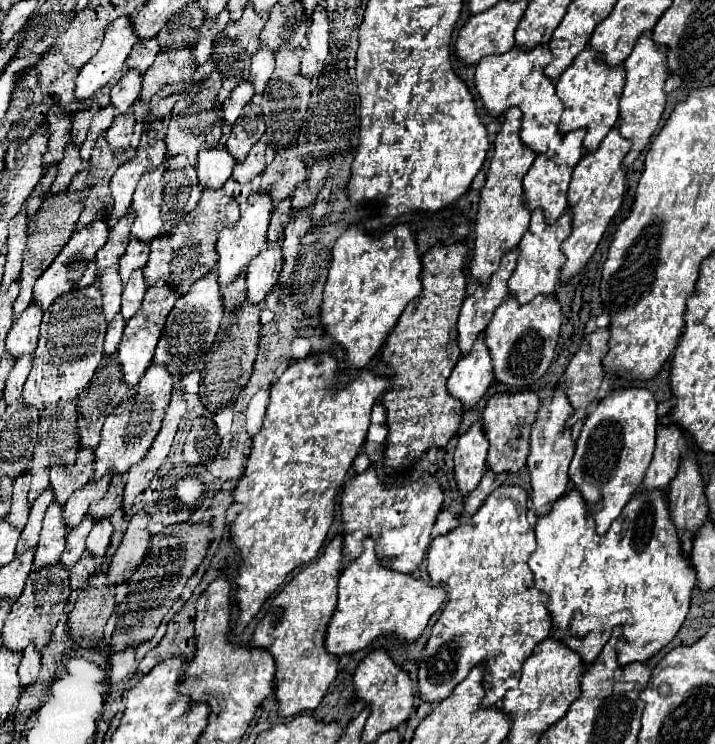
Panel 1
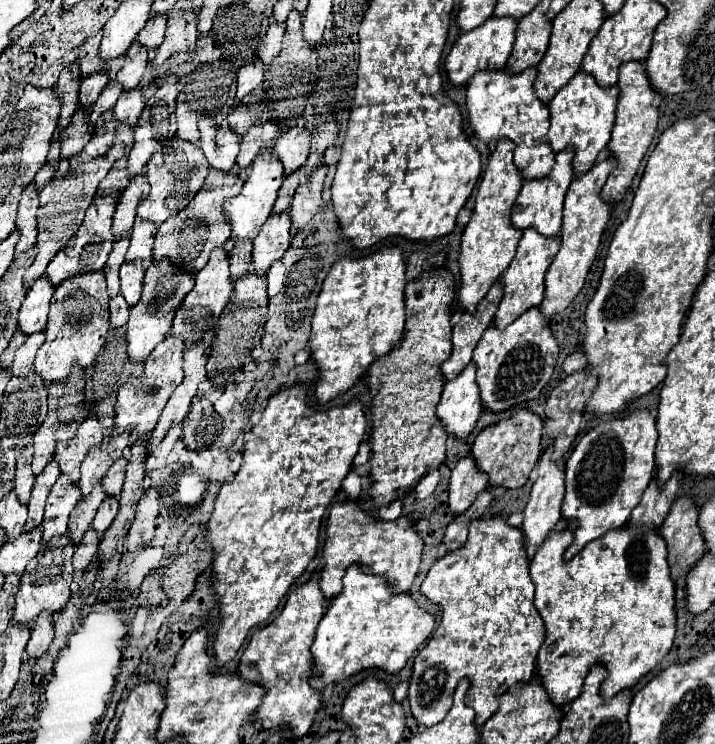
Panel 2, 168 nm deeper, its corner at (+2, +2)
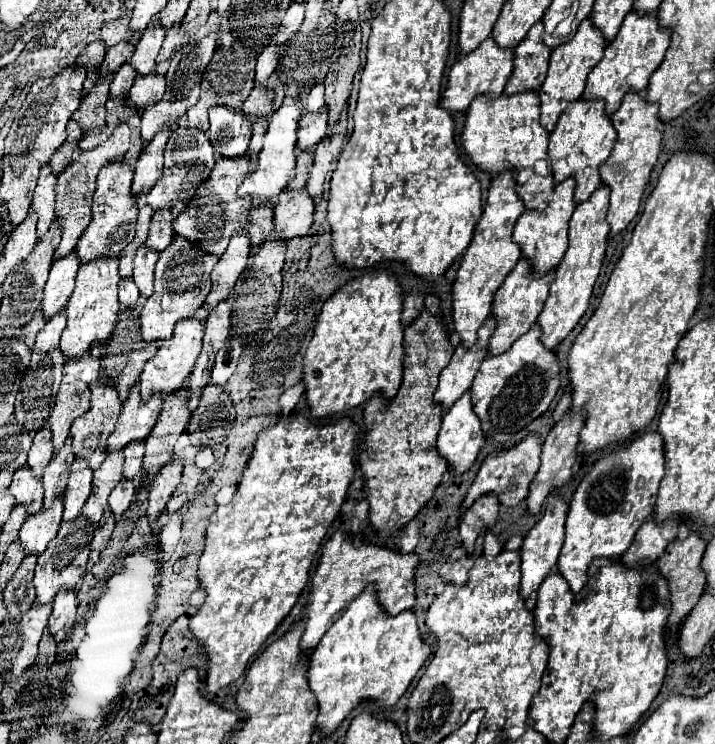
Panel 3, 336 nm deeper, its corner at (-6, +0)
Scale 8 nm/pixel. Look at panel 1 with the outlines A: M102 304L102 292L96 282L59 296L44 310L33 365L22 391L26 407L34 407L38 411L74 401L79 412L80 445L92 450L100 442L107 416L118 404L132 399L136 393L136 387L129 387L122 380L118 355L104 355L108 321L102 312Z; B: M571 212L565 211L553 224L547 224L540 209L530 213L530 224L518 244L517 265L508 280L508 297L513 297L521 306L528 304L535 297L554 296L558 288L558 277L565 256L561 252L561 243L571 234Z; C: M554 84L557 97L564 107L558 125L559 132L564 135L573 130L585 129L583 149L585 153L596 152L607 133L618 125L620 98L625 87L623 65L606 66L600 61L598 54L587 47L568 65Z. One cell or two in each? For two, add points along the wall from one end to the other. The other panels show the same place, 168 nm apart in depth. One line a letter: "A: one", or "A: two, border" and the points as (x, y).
A: two, border (104, 355), (100, 359), (87, 386), (74, 401)
B: one
C: one

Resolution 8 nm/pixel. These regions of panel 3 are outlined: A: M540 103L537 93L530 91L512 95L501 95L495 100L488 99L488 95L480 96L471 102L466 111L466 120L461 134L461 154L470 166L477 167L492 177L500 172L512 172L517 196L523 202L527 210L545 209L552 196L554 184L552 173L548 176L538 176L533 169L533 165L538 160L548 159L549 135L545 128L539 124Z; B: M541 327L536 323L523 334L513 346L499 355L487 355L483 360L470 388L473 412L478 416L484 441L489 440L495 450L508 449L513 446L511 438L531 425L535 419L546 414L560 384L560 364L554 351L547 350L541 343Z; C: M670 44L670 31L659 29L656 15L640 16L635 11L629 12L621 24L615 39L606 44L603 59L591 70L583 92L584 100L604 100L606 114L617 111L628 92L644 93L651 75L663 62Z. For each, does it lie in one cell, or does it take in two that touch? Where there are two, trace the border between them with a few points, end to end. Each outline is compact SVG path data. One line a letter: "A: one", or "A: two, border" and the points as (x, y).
A: one
B: one
C: one

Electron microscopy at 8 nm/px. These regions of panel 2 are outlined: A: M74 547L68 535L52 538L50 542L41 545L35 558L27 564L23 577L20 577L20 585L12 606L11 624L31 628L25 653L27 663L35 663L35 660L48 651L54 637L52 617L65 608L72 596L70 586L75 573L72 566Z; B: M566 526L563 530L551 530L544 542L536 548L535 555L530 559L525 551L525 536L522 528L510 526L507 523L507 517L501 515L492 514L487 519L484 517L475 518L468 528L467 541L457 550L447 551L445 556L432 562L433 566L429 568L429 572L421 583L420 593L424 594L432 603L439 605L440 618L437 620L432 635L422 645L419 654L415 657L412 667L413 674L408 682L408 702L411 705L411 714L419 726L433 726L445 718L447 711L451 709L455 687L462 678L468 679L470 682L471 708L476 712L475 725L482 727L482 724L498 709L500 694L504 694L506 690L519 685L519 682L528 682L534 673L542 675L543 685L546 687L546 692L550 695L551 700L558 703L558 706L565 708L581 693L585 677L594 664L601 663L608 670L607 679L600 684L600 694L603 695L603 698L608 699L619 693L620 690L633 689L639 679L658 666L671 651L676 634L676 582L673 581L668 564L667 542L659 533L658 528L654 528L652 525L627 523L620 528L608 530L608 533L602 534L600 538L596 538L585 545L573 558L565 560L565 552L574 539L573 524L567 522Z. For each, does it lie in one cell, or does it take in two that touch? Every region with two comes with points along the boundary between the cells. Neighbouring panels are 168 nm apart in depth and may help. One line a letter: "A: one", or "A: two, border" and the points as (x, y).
A: two, border (52, 616), (44, 610), (31, 627)
B: two, border (530, 559), (528, 573), (533, 585), (533, 604), (545, 631), (535, 660), (535, 672)

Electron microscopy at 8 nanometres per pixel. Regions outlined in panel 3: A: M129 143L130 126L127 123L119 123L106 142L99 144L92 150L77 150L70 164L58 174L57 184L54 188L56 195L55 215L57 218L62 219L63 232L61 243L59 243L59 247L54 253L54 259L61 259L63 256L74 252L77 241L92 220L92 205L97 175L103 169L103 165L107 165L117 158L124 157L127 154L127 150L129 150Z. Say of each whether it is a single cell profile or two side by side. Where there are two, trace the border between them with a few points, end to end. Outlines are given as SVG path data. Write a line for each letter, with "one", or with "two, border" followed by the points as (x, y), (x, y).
A: one

